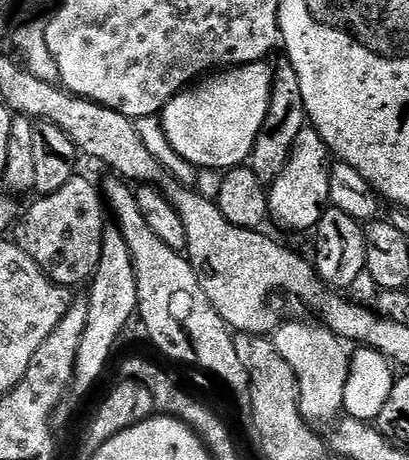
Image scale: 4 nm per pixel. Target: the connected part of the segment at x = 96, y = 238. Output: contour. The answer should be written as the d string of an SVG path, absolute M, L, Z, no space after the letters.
M81 175L72 176L64 187L59 187L58 191L48 196L41 196L36 202L23 214L19 222L20 237L18 244L30 259L34 259L44 269L52 280L65 287L77 287L89 280L95 274L96 268L100 266L100 256L102 256L102 239L106 222L106 202L102 196L102 189L99 184L96 185L88 177Z

